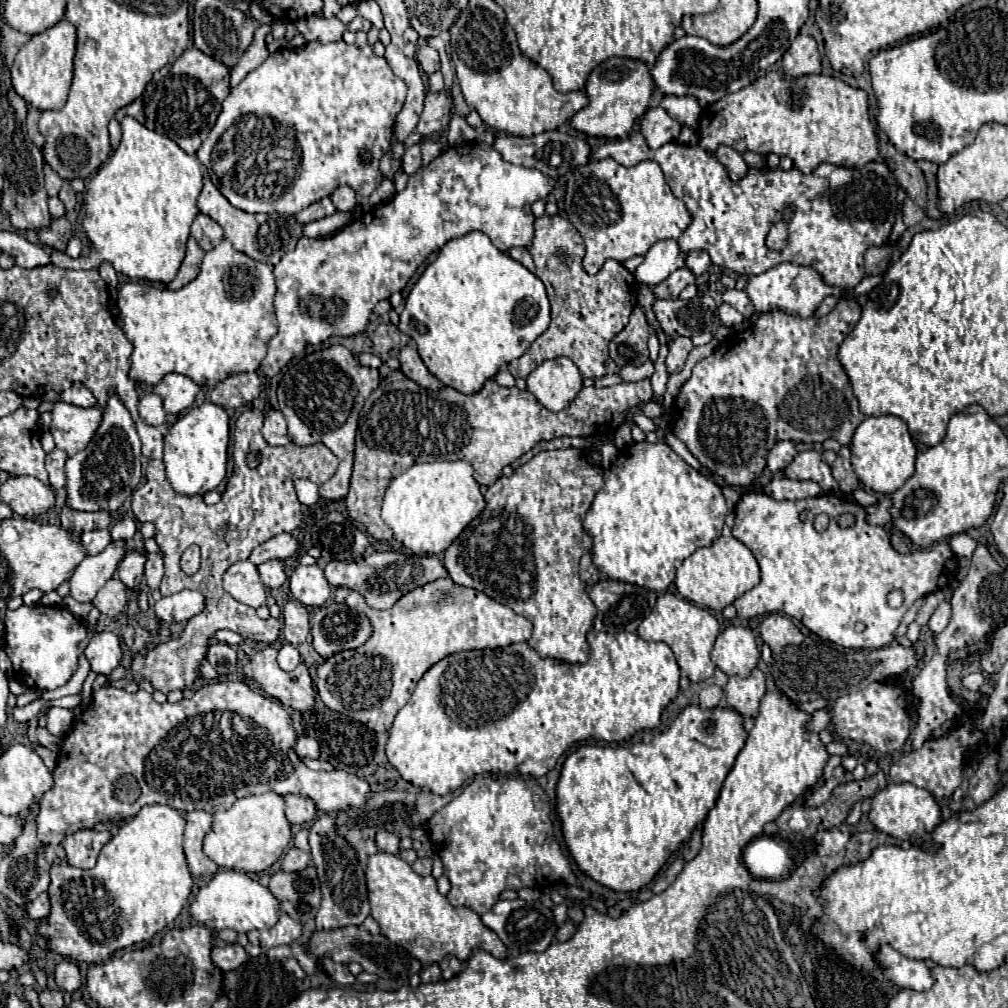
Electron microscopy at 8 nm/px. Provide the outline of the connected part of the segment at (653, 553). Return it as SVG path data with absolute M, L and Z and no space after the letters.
M634 442L618 452L616 462L604 472L604 486L598 490L586 512L584 530L592 538L592 562L598 566L600 574L610 580L662 592L674 582L678 566L694 550L710 546L720 538L726 514L724 494L712 478L686 464L666 442Z

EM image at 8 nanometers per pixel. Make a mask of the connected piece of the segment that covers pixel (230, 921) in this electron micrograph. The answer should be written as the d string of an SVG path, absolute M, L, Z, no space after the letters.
M222 870L218 872L210 884L202 886L200 892L190 902L190 916L208 926L210 930L232 928L236 932L250 932L250 930L268 930L280 918L280 900L272 896L270 888L262 886L260 882L252 880L246 872Z

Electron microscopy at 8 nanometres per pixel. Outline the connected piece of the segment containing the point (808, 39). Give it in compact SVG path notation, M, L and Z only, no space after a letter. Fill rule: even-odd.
M798 34L796 40L790 44L790 48L784 52L782 68L786 74L800 78L806 74L820 74L820 54L816 40L808 34Z

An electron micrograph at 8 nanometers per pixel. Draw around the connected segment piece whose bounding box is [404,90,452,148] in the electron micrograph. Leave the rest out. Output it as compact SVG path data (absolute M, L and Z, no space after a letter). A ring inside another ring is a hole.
M426 92L426 104L424 112L420 116L416 132L410 134L404 141L405 148L420 142L423 136L438 134L448 128L448 122L452 118L452 98L446 92Z

